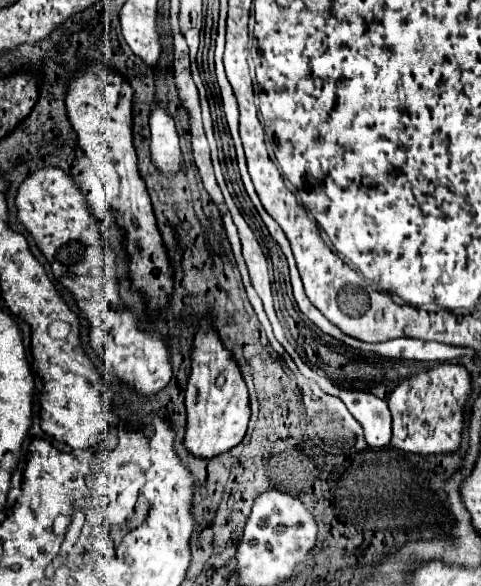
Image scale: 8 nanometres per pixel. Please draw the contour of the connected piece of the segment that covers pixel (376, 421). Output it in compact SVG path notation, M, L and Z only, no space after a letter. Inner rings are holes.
M336 380L328 382L330 388L326 388L328 394L338 396L350 410L354 418L364 426L366 442L372 448L382 448L390 444L392 438L392 418L386 400L360 390L346 390L340 388Z

